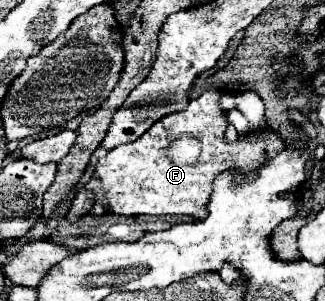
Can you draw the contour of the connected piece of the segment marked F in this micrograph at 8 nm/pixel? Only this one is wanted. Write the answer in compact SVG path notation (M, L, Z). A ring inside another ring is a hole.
M208 90L208 92L204 92L200 98L190 100L190 104L188 104L188 108L186 108L184 112L164 116L162 120L156 122L156 126L152 126L148 132L144 132L138 140L134 140L134 142L130 142L130 144L122 144L122 146L110 150L104 158L98 160L98 164L96 164L96 174L98 174L98 178L100 178L100 184L102 184L104 190L106 190L106 206L108 206L110 212L122 214L122 216L138 216L138 214L152 214L152 216L158 216L158 214L188 214L188 216L194 216L194 218L198 218L198 220L204 220L204 218L208 216L206 204L208 204L208 198L210 198L210 194L212 194L212 182L214 182L214 178L216 178L218 174L222 174L222 172L226 172L226 170L232 170L232 172L238 172L242 180L244 180L244 176L246 176L246 180L250 180L250 182L256 180L256 170L258 170L264 162L268 162L270 158L274 158L280 150L284 150L284 140L282 140L278 134L270 132L270 136L268 136L266 140L260 140L260 142L256 142L256 140L248 142L248 138L244 138L244 136L238 138L236 142L226 142L226 136L224 136L224 134L226 134L226 118L224 118L224 114L222 114L222 110L220 110L220 98L222 94L223 92L220 92L220 90Z

